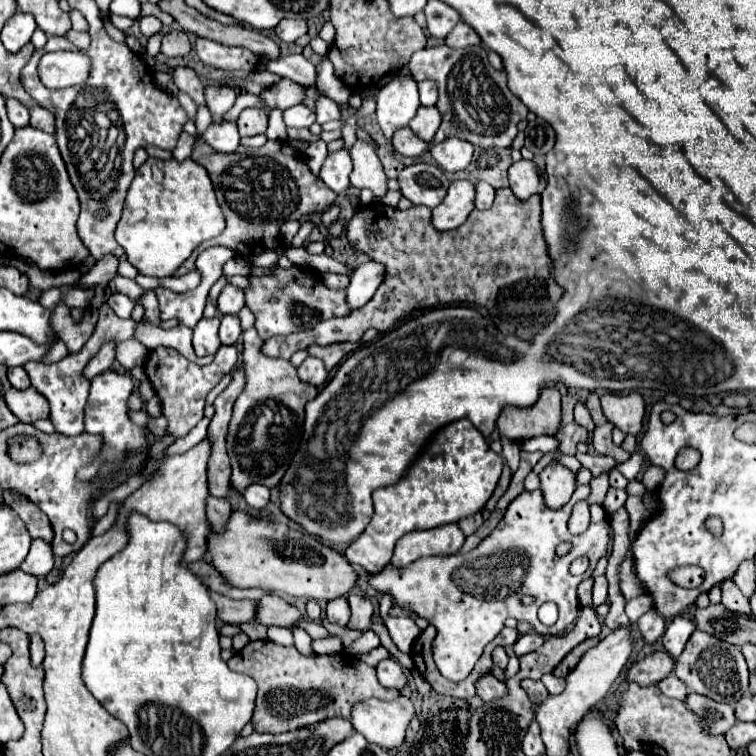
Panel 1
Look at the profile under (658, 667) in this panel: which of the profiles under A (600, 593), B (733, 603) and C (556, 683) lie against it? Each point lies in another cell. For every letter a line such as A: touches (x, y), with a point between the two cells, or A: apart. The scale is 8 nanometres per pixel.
A: apart
B: apart
C: apart

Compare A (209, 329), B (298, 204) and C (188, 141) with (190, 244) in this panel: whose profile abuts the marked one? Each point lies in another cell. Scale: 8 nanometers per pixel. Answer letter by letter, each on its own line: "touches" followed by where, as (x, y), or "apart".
A: apart
B: touches (216, 199)
C: touches (182, 160)

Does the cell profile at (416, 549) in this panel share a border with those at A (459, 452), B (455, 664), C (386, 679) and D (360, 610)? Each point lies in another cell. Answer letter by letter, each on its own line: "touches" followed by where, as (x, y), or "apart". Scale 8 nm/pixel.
A: touches (418, 529)
B: touches (421, 559)
C: apart
D: apart

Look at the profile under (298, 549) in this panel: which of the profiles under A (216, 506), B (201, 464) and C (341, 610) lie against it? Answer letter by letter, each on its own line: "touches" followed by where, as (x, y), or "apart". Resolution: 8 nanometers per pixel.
A: touches (226, 525)
B: touches (206, 544)
C: touches (337, 598)

